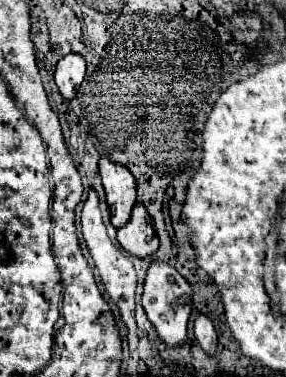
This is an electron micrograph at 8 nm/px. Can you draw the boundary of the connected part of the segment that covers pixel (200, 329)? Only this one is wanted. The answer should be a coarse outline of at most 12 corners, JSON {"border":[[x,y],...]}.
{"border":[[209,318],[195,320],[195,338],[211,356],[217,352],[217,334]]}

